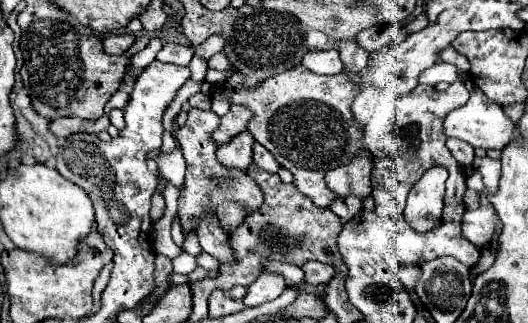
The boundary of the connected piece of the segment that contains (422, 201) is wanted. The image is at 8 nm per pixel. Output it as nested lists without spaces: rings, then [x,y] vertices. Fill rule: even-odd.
[[[430,167],[424,171],[420,181],[410,189],[408,205],[406,205],[406,221],[418,231],[426,233],[442,225],[442,209],[444,209],[444,183],[448,171],[444,167]]]

